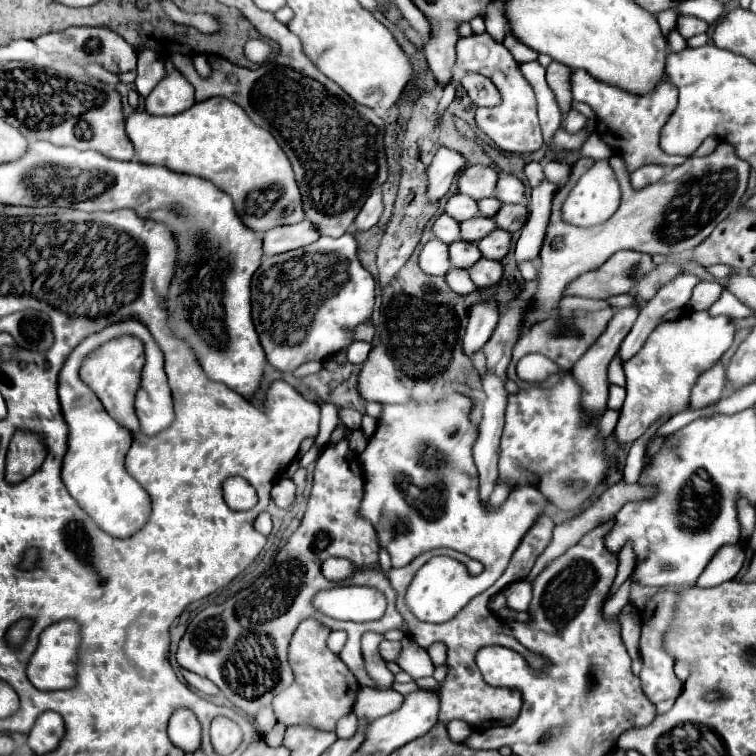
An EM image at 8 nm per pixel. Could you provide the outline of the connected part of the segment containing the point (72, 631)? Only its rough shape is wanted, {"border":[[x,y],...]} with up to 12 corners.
{"border":[[77,622],[49,626],[27,666],[39,690],[75,686]]}

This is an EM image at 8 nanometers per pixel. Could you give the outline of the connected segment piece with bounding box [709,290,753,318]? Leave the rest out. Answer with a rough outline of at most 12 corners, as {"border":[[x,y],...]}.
{"border":[[731,292],[709,308],[709,314],[729,318],[753,316],[749,306],[741,304]]}

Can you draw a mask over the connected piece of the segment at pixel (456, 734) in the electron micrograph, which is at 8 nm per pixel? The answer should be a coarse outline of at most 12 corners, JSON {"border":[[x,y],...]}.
{"border":[[451,720],[447,726],[453,742],[465,742],[473,728],[463,720]]}

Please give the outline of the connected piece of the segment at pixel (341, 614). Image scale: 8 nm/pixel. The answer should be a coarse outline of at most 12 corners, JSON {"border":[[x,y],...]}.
{"border":[[335,586],[313,598],[335,620],[367,622],[385,596],[367,586]]}

